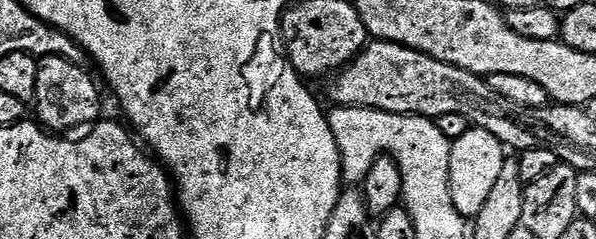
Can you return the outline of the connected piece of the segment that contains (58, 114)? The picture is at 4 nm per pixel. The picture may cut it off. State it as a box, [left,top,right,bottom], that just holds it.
[30,55,101,133]

